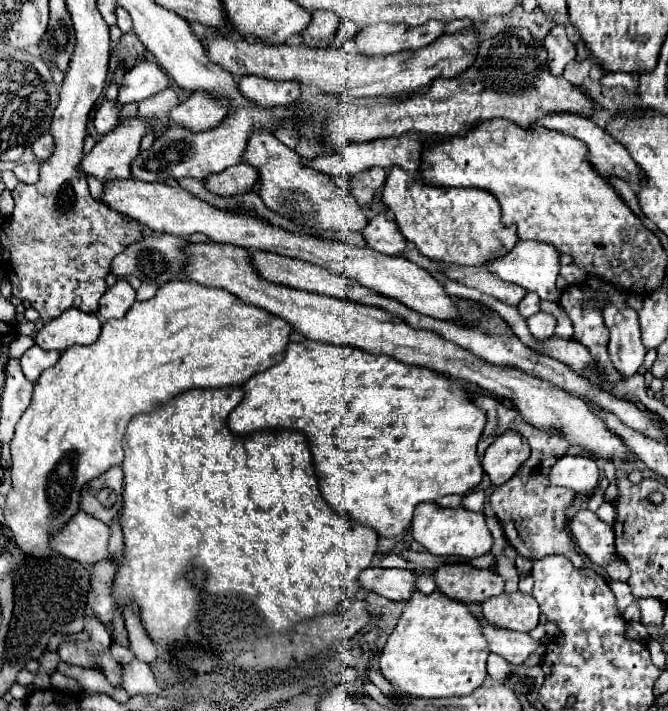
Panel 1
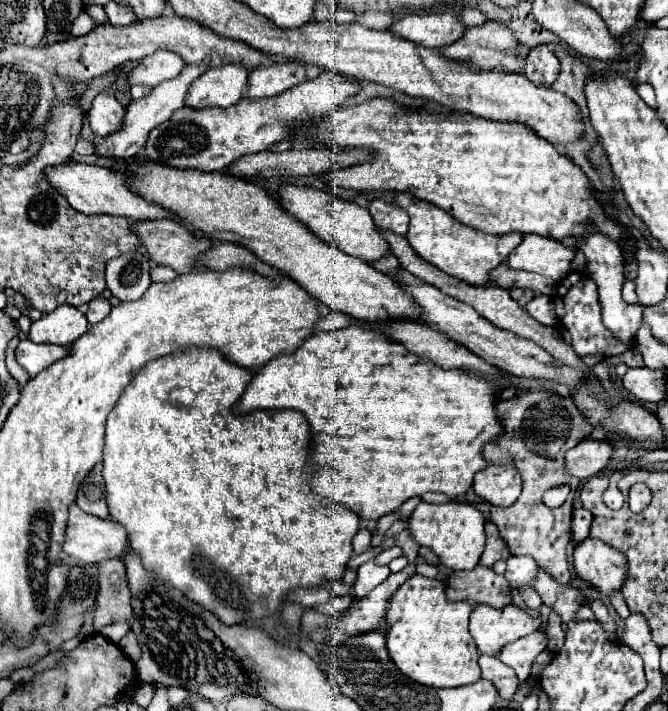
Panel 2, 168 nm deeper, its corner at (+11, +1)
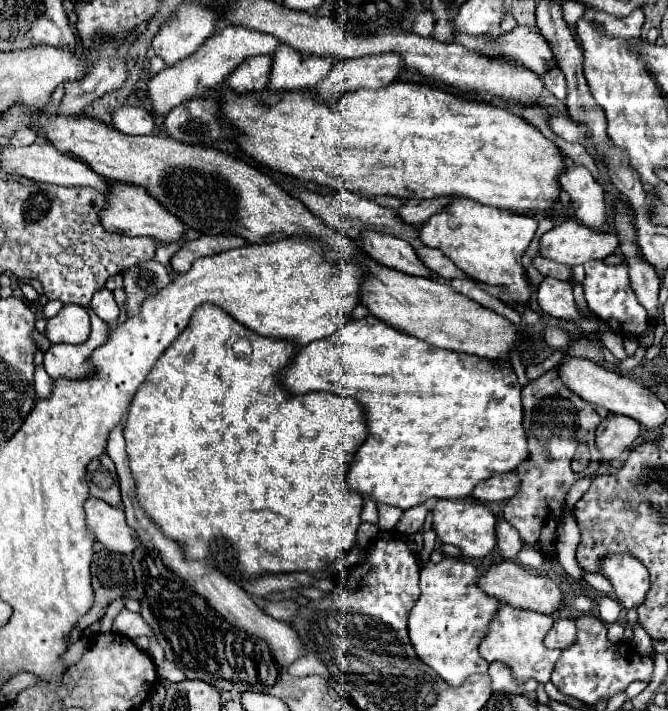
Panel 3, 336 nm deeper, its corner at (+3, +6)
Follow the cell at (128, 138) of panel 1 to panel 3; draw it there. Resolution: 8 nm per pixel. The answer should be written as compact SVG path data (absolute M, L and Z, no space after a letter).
M227 25L219 33L211 35L191 57L179 61L173 67L165 67L161 73L157 73L149 81L149 103L151 103L151 113L157 119L165 119L169 111L175 105L181 105L183 101L197 99L197 97L209 97L217 85L247 57L253 55L271 55L279 41L273 35L265 35L259 31L251 31L245 27L237 25Z

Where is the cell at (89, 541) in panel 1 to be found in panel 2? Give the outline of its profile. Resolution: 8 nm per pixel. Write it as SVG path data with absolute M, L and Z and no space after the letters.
M75 504L69 506L69 526L67 526L67 534L65 534L65 542L63 542L63 550L75 558L79 564L97 564L109 558L121 558L123 554L123 546L127 546L127 534L125 528L107 518L97 518L91 516L87 512L83 512L81 508L77 508Z

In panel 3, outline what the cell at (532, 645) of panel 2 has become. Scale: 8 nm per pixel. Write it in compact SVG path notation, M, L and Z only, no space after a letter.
M557 617L551 631L545 635L543 645L547 649L565 649L575 641L575 621Z

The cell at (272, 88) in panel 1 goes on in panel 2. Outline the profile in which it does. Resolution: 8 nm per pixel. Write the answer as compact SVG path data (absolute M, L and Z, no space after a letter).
M277 62L271 66L257 66L249 74L249 98L271 98L307 80L305 66L299 62Z

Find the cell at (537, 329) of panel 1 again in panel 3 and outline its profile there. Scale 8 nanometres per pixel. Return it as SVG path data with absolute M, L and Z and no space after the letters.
M545 277L545 281L537 289L537 301L539 301L539 307L545 313L549 313L549 315L553 315L557 319L571 319L585 333L595 333L595 323L585 321L579 315L579 311L577 311L577 305L573 301L573 287L571 287L571 283Z

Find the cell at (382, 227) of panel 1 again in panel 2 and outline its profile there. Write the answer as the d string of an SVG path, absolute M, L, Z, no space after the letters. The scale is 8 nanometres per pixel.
M395 194L375 196L369 204L369 214L371 214L379 232L391 230L391 232L401 234L401 236L407 232L409 216L403 208L395 206Z

